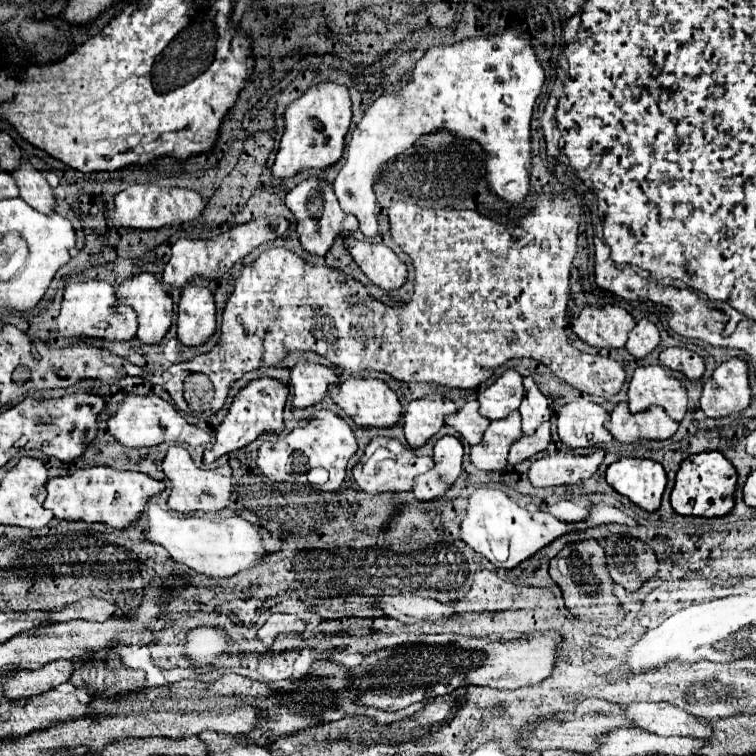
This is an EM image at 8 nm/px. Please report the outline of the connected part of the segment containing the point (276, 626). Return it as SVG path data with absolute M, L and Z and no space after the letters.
M271 614L269 620L257 632L257 638L269 648L277 636L291 632L295 634L305 632L305 622L299 620L295 614Z

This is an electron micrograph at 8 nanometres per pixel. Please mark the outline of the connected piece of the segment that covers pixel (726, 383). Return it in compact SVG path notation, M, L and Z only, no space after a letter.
M731 358L723 362L703 386L701 410L707 418L725 418L749 408L751 390L747 378L747 362Z

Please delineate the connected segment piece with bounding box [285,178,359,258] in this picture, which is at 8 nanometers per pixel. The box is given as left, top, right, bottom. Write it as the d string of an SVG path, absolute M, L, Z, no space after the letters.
M309 178L305 182L301 182L299 186L295 186L289 194L287 194L287 208L293 212L295 220L297 220L297 238L301 242L301 248L305 252L309 252L311 256L319 256L325 258L325 254L331 250L333 242L337 236L347 236L355 230L359 230L359 222L353 216L347 216L339 202L337 196L333 192L333 186L317 180L317 178Z

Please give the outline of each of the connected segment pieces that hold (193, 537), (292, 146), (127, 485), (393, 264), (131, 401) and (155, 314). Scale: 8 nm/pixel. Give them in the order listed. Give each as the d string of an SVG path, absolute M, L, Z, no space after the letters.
M153 502L147 504L147 516L149 516L147 538L167 548L171 558L185 566L213 566L213 574L217 574L217 578L231 578L241 570L249 570L261 564L263 560L265 548L261 544L261 534L255 530L253 524L239 516L213 520L203 516L161 510Z
M331 82L311 86L309 92L291 102L285 112L285 134L279 144L271 176L277 180L285 180L309 168L325 170L333 166L343 156L345 134L349 126L351 126L351 100L347 86Z
M95 466L75 470L67 478L51 478L45 488L47 488L45 508L49 508L59 520L71 520L71 522L83 520L87 524L103 522L111 528L125 530L141 518L149 498L165 490L165 482L153 480L151 476L141 472L119 472L109 466Z
M347 238L347 248L355 264L363 270L363 274L371 280L371 284L387 292L399 290L405 284L407 280L405 264L401 264L397 254L383 242L371 244Z
M125 396L117 414L109 418L107 432L127 448L151 448L163 442L179 442L189 446L211 444L211 438L205 430L185 422L185 418L159 396Z
M139 274L125 280L117 290L117 298L137 312L137 338L143 344L159 344L165 338L173 322L173 300L163 292L153 274Z

